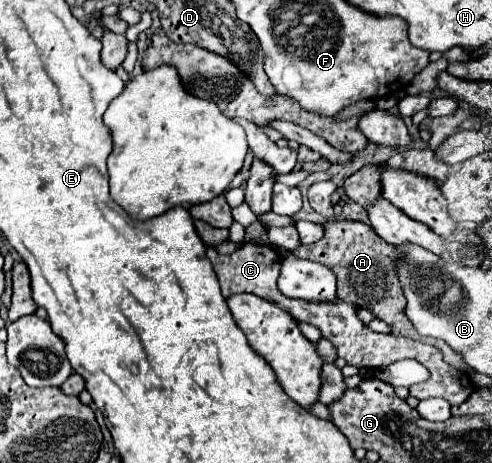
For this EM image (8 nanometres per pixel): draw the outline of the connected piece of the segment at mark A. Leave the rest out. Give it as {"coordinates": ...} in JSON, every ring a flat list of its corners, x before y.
{"coordinates":[[329,221,325,223,325,229,327,233,323,241,317,241,313,245,303,245,293,253,297,257,311,259,333,269,333,273,337,275,337,297,339,299,351,301,363,309,369,309,379,319,389,323,395,335,421,339,421,335,415,331,411,321,403,315,407,301,405,301,403,287,397,277,397,263,401,259,397,249,391,245,385,245,385,257,383,257,383,239,367,223]]}

